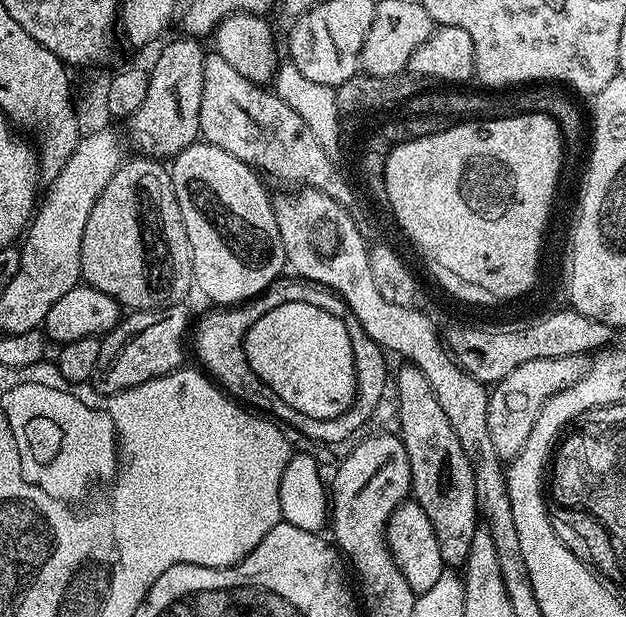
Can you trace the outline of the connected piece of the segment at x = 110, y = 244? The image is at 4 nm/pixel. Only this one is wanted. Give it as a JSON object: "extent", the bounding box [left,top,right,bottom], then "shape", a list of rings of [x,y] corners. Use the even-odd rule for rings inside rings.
{"extent":[80,159,194,309],"shape":[[[135,159],[120,165],[86,218],[80,275],[83,283],[110,294],[125,309],[169,308],[194,288],[186,226],[174,198],[171,171],[161,161]]]}

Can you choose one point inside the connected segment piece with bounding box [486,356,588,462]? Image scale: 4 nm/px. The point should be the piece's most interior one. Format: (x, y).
(514, 403)

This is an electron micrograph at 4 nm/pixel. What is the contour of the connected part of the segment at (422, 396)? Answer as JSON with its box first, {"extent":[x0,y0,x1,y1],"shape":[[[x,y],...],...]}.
{"extent":[394,362,478,570],"shape":[[[404,362],[401,365],[401,368],[397,372],[395,369],[394,372],[398,386],[398,414],[400,415],[398,435],[401,442],[406,446],[406,458],[410,458],[410,474],[412,475],[411,495],[414,497],[416,503],[422,506],[422,510],[426,510],[426,518],[430,518],[430,526],[434,526],[434,538],[438,538],[438,550],[442,550],[442,558],[444,559],[445,565],[449,569],[456,570],[466,562],[470,554],[470,542],[474,542],[474,530],[478,527],[478,509],[476,507],[476,495],[474,494],[474,474],[470,470],[470,462],[466,462],[466,454],[462,454],[462,445],[458,443],[458,437],[455,436],[450,422],[446,419],[446,414],[443,412],[442,406],[438,406],[438,398],[430,386],[426,374],[422,374],[422,370],[418,370],[415,364],[411,362]]]}

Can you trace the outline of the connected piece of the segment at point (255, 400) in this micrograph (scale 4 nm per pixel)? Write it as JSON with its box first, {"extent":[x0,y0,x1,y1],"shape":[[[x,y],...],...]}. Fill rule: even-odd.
{"extent":[195,278,390,446],"shape":[[[300,278],[291,279],[285,284],[273,282],[259,296],[253,296],[247,302],[233,304],[227,310],[212,310],[216,312],[206,313],[197,324],[195,321],[196,356],[204,363],[202,365],[203,371],[229,397],[235,398],[241,405],[251,406],[253,409],[259,410],[277,421],[289,423],[291,427],[299,430],[301,437],[309,436],[310,439],[317,440],[321,446],[327,446],[355,437],[356,431],[367,425],[368,419],[374,411],[374,406],[381,400],[386,380],[390,377],[389,357],[384,349],[378,346],[378,342],[374,342],[374,338],[370,338],[370,334],[366,334],[366,330],[362,330],[362,322],[358,322],[358,318],[349,315],[346,323],[350,342],[356,346],[352,350],[356,359],[356,401],[348,407],[348,411],[332,420],[310,418],[306,414],[294,410],[294,406],[286,406],[286,402],[282,402],[282,398],[274,395],[266,386],[266,382],[262,382],[262,378],[258,378],[254,374],[254,370],[250,370],[250,366],[244,361],[244,338],[250,330],[250,326],[254,326],[254,322],[258,322],[258,318],[262,318],[262,314],[274,310],[274,306],[282,306],[286,302],[294,302],[295,300],[324,302],[324,299],[330,296],[329,289],[321,285],[305,282]],[[360,344],[364,344],[364,348],[360,348]]]}

